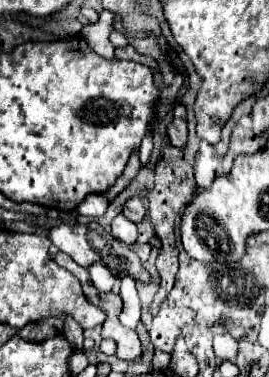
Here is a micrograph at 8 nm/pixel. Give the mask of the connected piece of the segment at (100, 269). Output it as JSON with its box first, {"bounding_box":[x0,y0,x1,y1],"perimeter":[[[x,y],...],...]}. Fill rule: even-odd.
{"bounding_box":[89,264,119,292],"perimeter":[[[93,264],[89,268],[89,274],[91,274],[91,280],[93,280],[93,284],[95,284],[95,288],[99,292],[113,292],[113,290],[117,290],[117,284],[119,284],[117,278],[103,264]]]}

